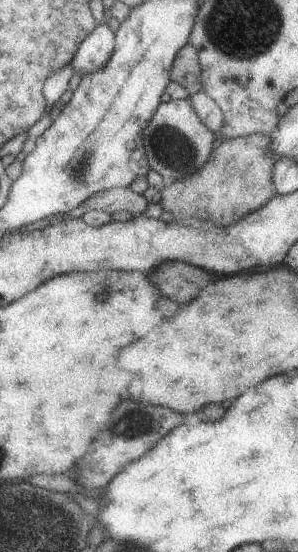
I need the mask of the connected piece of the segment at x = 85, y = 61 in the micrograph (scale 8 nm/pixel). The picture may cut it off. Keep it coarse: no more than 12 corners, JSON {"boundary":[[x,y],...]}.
{"boundary":[[106,24],[82,44],[73,62],[84,78],[99,72],[117,48]]}

